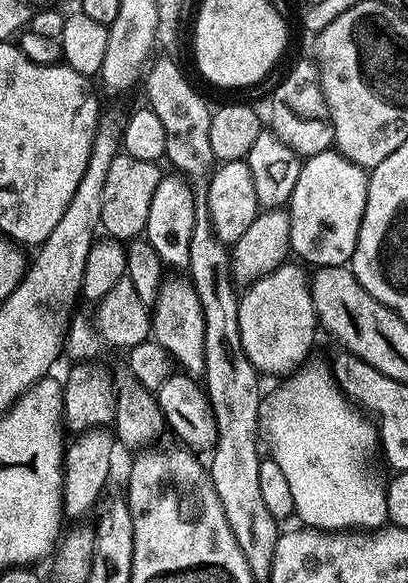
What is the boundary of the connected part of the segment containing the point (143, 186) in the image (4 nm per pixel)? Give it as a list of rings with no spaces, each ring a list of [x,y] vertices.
[[[125,152],[114,155],[108,167],[108,176],[104,176],[104,196],[100,204],[100,226],[109,237],[115,240],[134,240],[145,235],[152,196],[164,177],[162,168],[157,162],[136,160],[136,156],[128,156]]]

